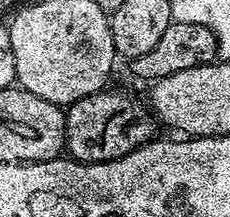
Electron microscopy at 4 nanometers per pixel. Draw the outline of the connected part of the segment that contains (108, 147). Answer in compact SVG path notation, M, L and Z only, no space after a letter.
M106 87L100 93L92 93L79 99L74 105L65 109L65 148L68 156L75 161L96 163L98 161L117 161L123 155L143 147L148 141L154 140L158 122L151 112L150 106L144 100L132 97L121 89Z

